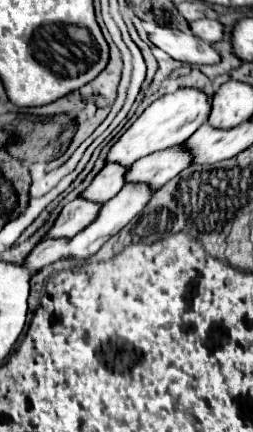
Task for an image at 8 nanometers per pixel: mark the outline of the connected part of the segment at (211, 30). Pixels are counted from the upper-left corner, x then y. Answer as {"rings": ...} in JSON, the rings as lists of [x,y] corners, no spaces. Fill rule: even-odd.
{"rings":[[[198,19],[190,23],[190,31],[194,37],[208,41],[208,43],[216,43],[220,39],[224,39],[224,29],[220,27],[218,21],[212,19]]]}

